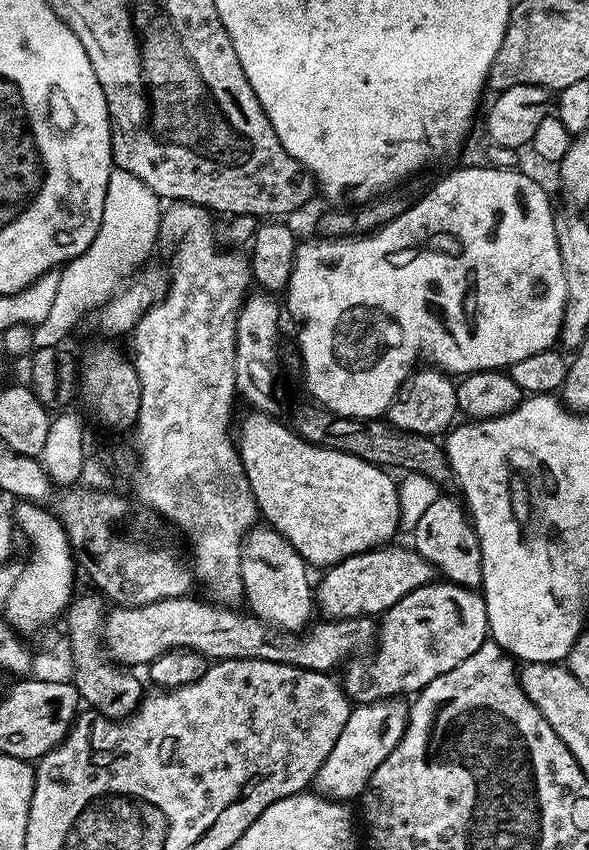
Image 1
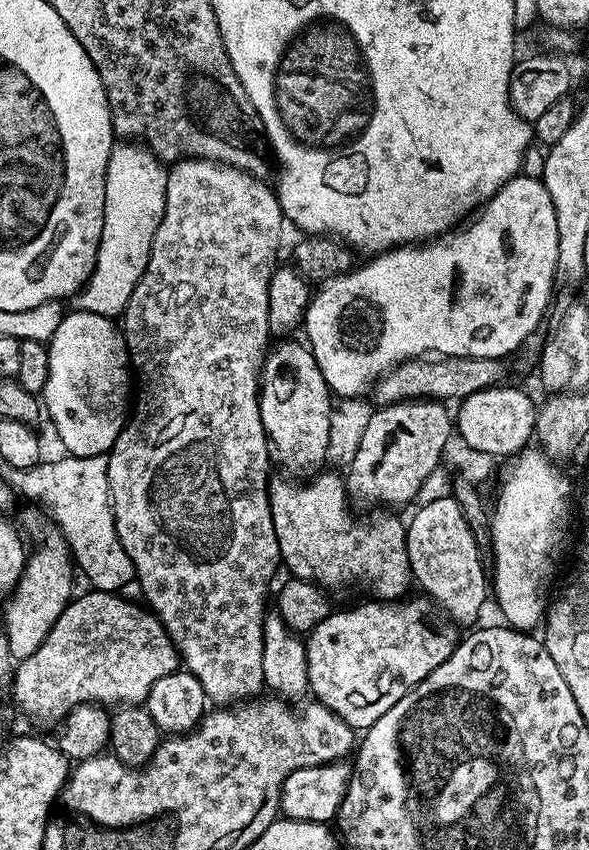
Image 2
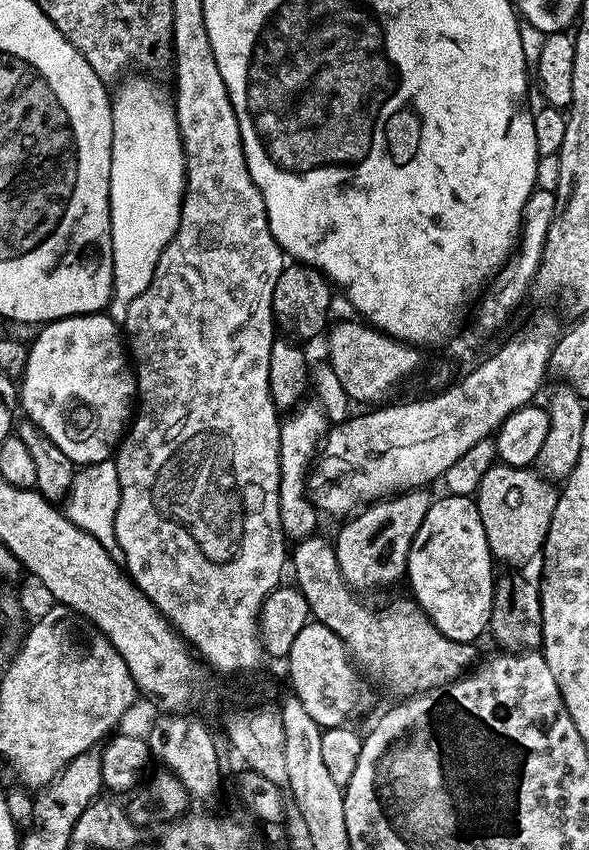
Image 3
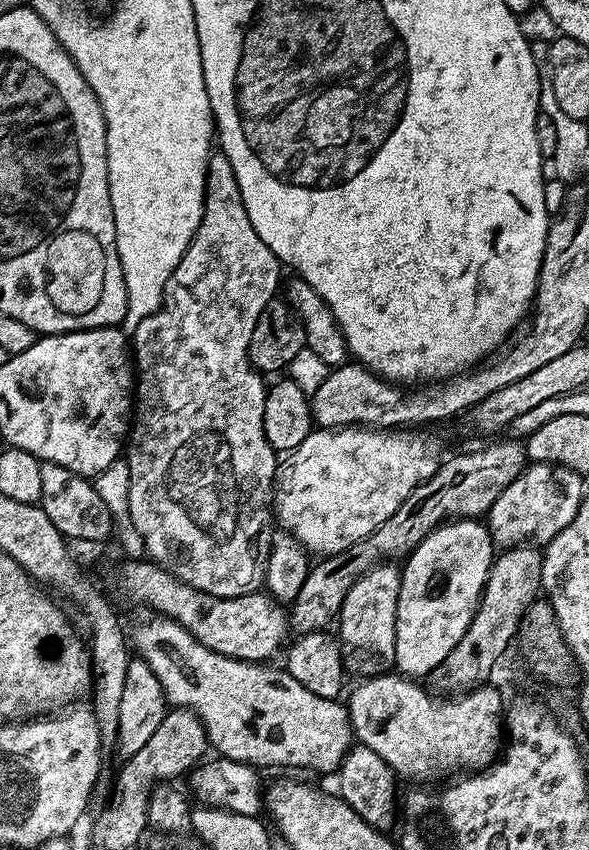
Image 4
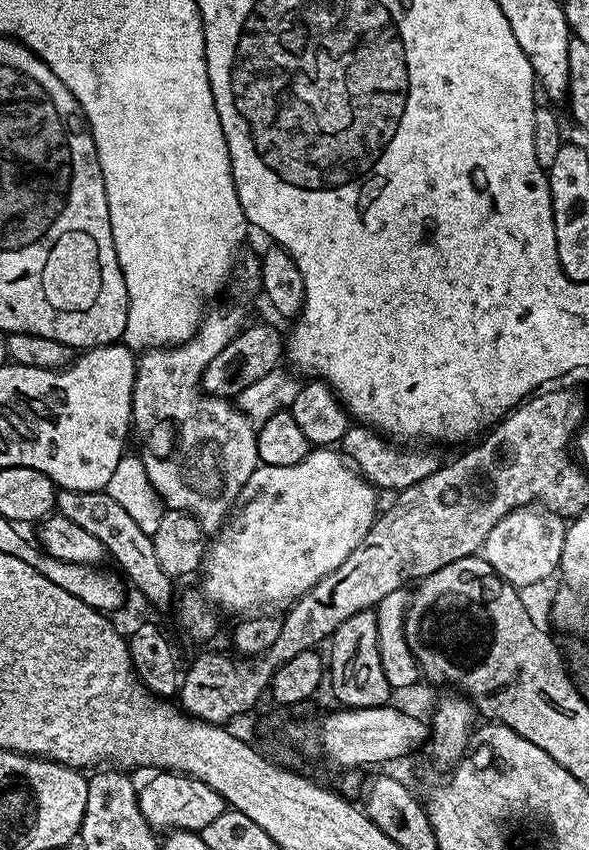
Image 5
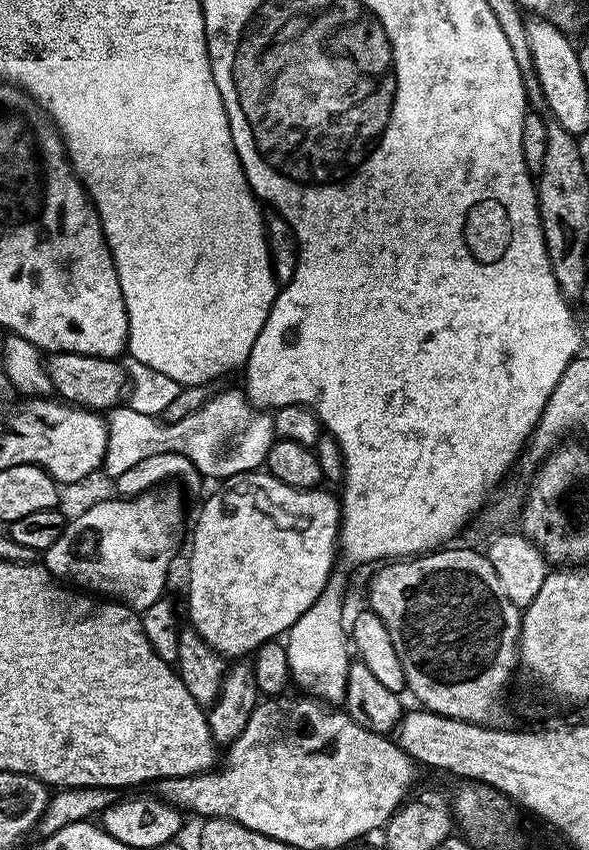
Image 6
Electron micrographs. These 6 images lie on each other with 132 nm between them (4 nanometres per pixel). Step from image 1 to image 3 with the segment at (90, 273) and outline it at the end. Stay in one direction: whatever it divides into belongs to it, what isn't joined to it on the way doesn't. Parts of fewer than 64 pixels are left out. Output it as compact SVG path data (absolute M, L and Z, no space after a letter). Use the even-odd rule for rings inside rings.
M136 74L133 80L125 79L112 102L112 161L110 162L110 206L112 207L112 297L106 309L113 320L126 318L128 303L154 278L162 250L174 238L180 201L186 187L184 182L184 143L180 141L180 127L176 121L173 97L160 84L147 80L147 75Z

